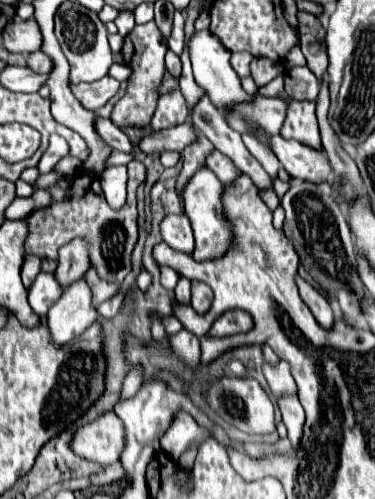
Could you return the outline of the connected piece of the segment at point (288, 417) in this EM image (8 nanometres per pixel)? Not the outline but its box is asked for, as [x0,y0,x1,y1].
[278,396,304,450]

